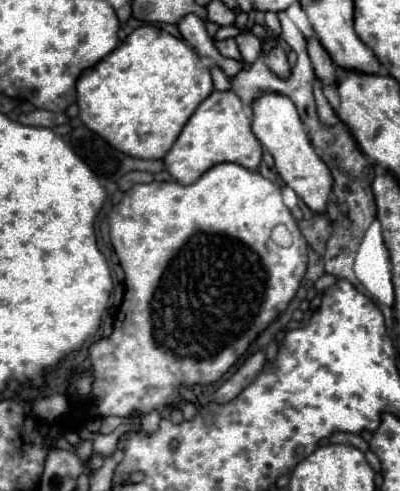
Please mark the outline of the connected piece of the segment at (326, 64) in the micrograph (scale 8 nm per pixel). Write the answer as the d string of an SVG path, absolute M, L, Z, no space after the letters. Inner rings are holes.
M308 38L308 56L310 56L310 60L312 60L312 66L314 66L316 76L318 76L324 84L330 84L330 86L332 86L332 80L336 80L338 68L334 66L330 54L324 50L324 46L320 44L318 38Z

